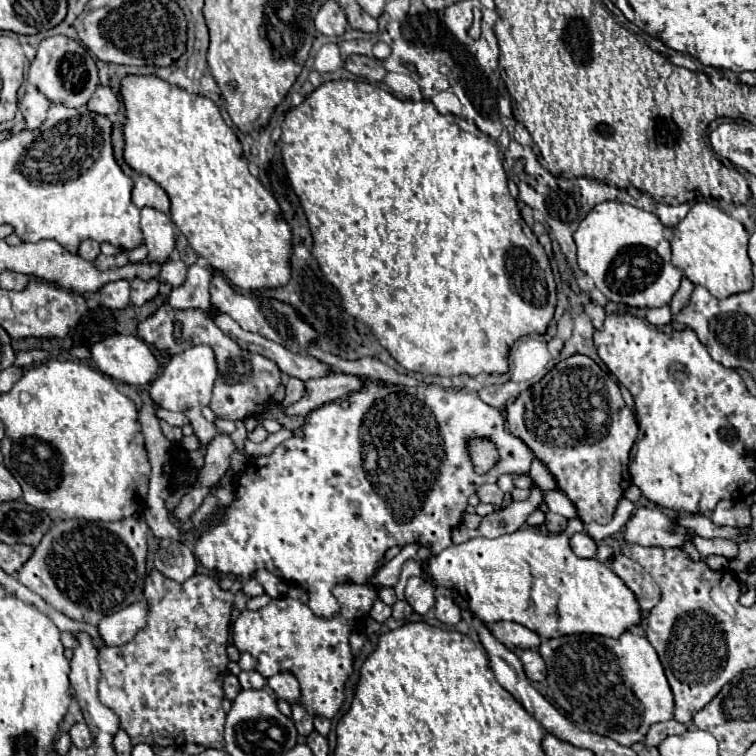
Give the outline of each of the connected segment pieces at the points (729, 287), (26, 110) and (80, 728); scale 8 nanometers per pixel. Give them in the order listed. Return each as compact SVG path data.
M697 202L677 224L671 240L673 266L679 268L693 284L707 288L715 298L727 298L753 286L751 260L747 256L749 234L743 224L715 206Z
M37 88L27 90L27 94L21 100L21 112L23 112L23 118L25 118L29 130L35 130L37 126L43 124L49 106L51 106L51 102Z
M85 722L75 724L75 726L69 730L69 736L71 736L71 740L73 740L73 746L77 746L77 748L89 748L91 742L93 742L91 732L89 732L89 728L87 728Z

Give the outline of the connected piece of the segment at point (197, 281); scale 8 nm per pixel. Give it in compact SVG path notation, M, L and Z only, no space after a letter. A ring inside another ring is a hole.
M201 262L189 266L185 282L171 290L169 304L179 310L201 308L209 314L209 306L211 306L209 280L211 280L211 272L205 266L201 266Z

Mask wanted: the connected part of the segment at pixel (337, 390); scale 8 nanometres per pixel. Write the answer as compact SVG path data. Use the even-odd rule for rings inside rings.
M331 374L331 376L323 376L323 378L313 378L305 384L305 396L301 398L301 402L295 402L293 406L285 408L285 414L295 416L307 416L311 410L327 404L327 402L335 402L351 392L357 392L365 386L367 378L361 376L353 376L353 374Z

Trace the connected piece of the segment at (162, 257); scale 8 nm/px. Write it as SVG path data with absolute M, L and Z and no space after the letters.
M141 208L141 230L143 242L147 246L147 262L167 262L175 250L175 230L167 214Z

